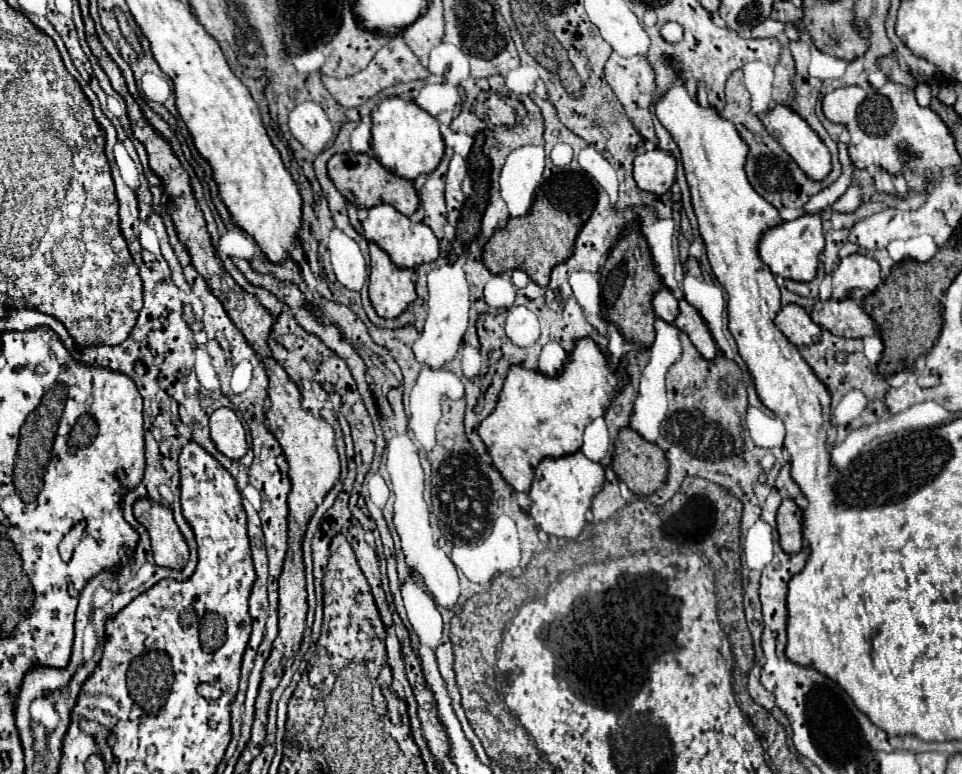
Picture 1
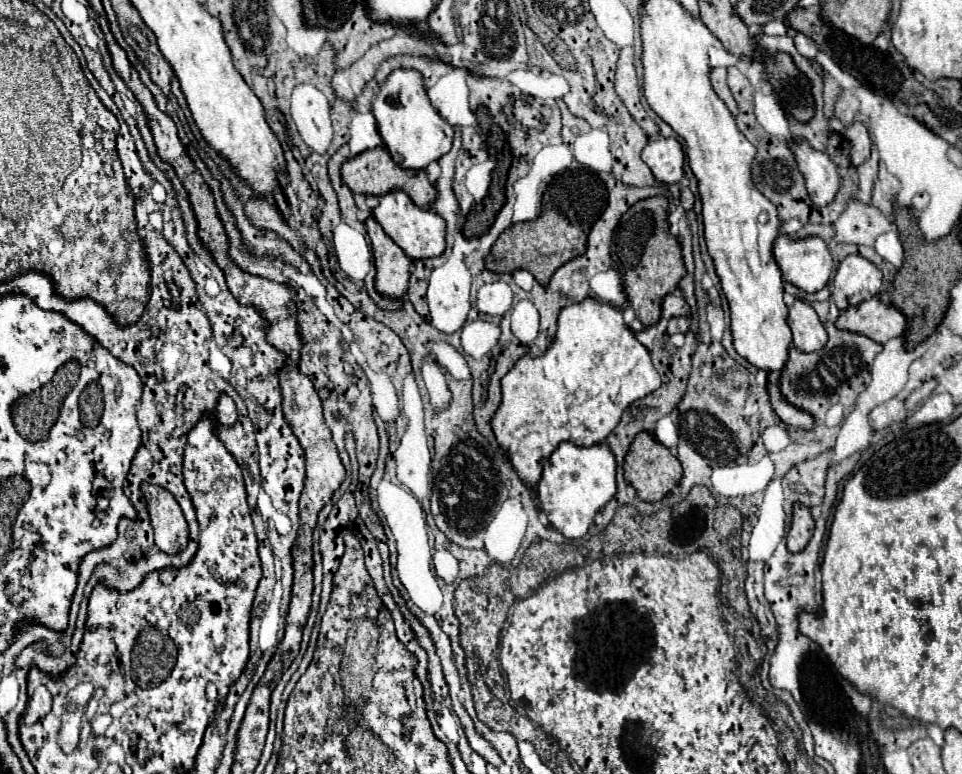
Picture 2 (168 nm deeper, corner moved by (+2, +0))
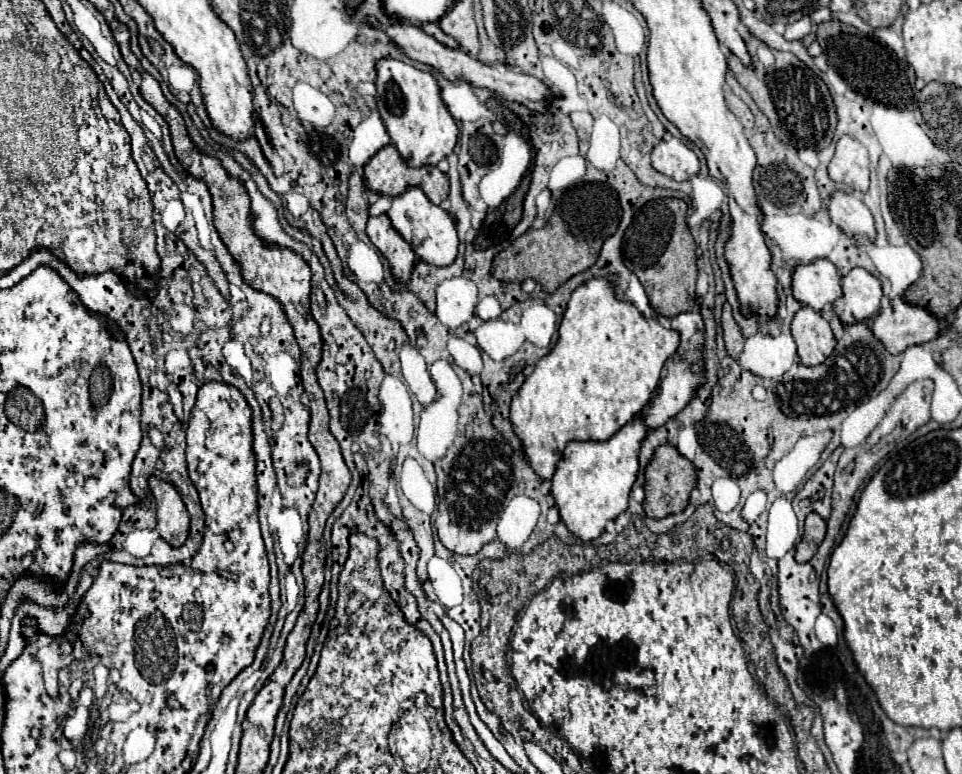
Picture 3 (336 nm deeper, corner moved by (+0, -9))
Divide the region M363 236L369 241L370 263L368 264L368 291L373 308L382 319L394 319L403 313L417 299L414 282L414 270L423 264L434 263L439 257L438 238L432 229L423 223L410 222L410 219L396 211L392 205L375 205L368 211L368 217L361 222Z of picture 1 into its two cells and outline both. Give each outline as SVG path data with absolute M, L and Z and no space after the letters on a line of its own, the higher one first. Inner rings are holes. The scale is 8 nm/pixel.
M382 204L370 208L368 217L361 224L366 241L378 245L400 269L414 271L423 264L434 263L439 257L439 242L432 229L421 222L412 224L408 217L396 211L392 205Z
M369 242L368 291L373 308L382 319L394 319L417 299L414 271L400 269L386 252Z

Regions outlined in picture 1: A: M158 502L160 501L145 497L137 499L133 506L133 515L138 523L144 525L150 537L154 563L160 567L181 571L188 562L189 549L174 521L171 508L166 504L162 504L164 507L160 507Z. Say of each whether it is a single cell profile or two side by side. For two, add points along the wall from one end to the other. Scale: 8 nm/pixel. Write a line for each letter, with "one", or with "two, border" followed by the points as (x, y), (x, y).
A: one

